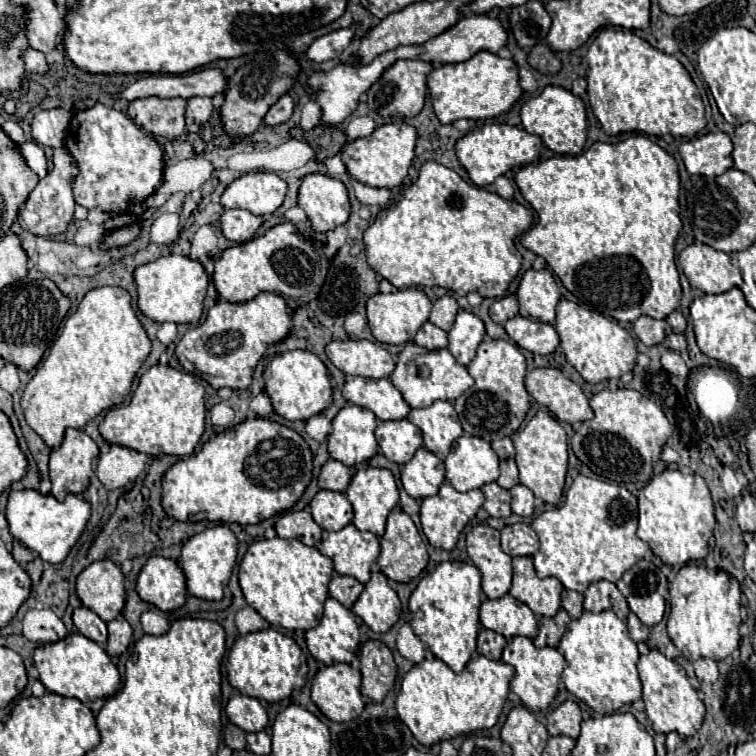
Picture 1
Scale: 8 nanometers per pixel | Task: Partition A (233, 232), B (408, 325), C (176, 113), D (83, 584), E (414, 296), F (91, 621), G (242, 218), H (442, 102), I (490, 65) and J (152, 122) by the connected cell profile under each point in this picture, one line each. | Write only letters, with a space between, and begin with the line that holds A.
A G
B E
C J
D
F
H I

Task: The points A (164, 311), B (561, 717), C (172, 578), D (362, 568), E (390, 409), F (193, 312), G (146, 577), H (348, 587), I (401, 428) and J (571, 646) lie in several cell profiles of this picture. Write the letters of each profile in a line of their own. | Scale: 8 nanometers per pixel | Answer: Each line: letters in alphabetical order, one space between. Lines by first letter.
A F
B
C G
D
E
H
I
J

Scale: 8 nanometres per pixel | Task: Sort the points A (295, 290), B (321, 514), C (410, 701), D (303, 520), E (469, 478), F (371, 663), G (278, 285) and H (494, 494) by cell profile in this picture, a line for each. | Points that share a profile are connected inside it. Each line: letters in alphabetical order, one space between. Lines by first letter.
A G
B
C
D
E
F
H

